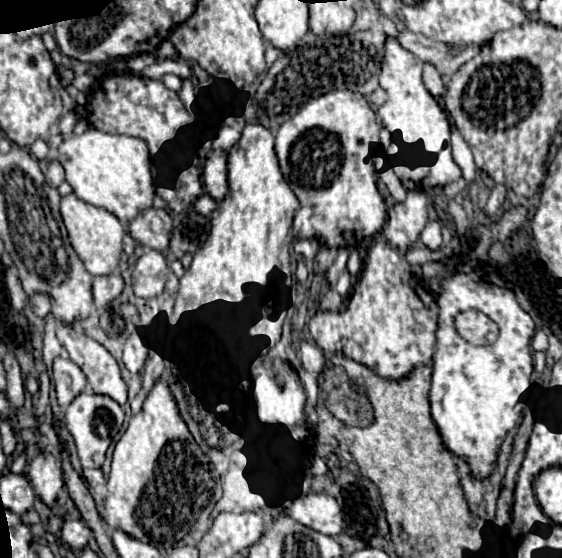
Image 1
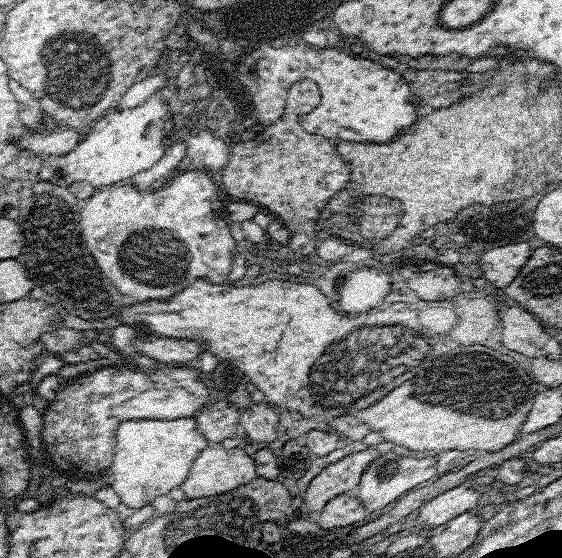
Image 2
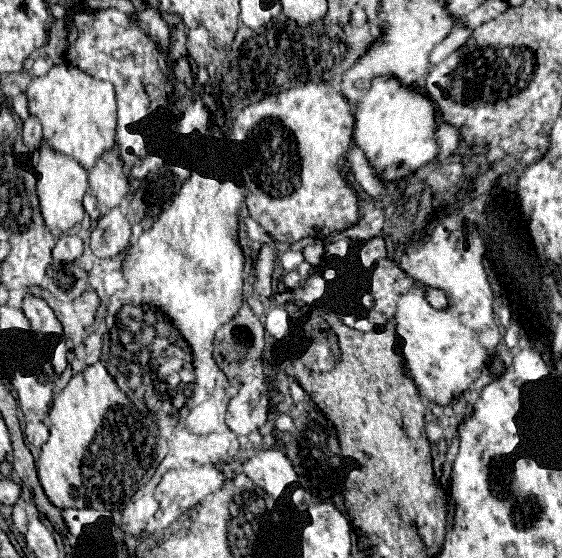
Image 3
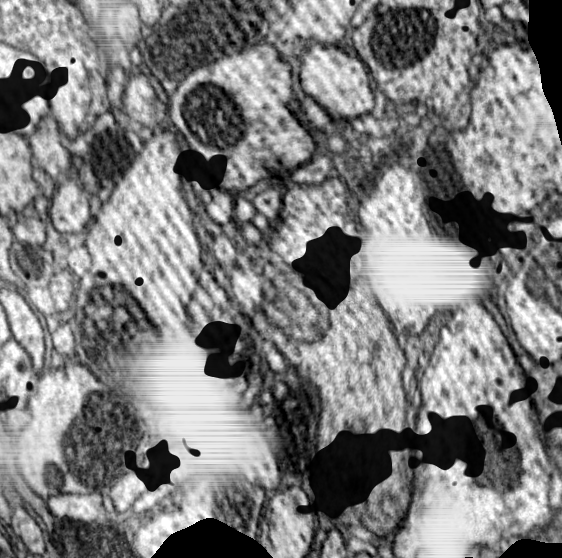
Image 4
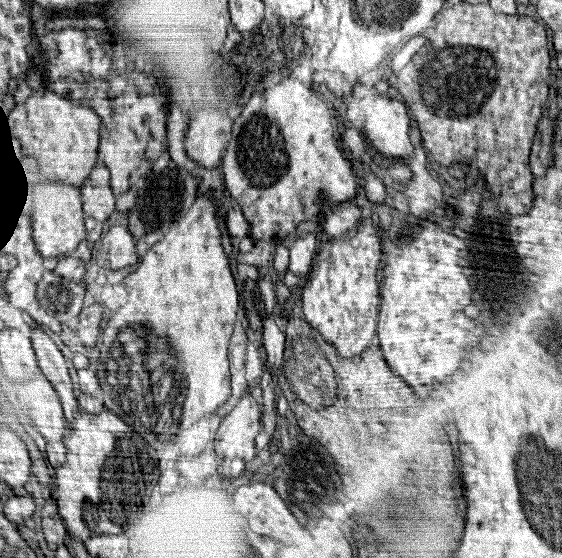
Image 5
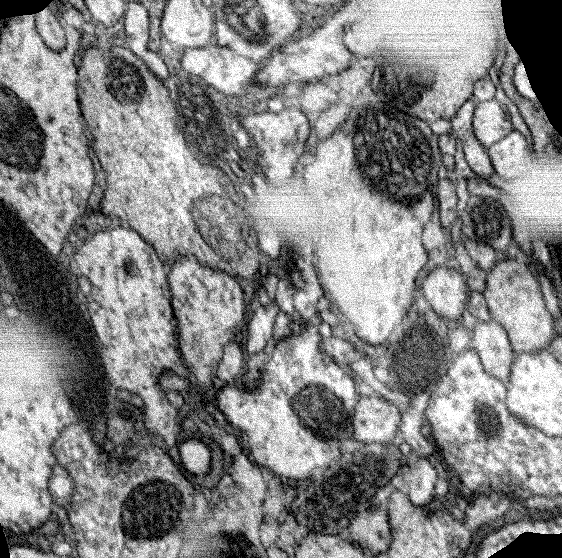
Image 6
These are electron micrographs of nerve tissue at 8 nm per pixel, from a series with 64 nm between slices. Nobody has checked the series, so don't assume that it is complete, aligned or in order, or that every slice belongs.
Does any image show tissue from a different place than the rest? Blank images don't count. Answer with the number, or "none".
none

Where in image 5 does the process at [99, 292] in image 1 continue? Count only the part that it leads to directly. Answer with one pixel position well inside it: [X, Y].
[70, 268]

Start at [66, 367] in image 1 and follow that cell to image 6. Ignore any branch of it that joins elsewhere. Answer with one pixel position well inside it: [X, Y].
[509, 154]

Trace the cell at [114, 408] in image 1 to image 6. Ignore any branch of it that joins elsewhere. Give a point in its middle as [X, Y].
[490, 124]

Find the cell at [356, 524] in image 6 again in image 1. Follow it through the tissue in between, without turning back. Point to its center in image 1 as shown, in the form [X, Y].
[283, 17]

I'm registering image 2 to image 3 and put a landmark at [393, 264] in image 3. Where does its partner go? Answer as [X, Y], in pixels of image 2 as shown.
[263, 133]

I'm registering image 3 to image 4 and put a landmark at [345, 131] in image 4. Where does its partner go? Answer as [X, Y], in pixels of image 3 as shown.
[396, 187]

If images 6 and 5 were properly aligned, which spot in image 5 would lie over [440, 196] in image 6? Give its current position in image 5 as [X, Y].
[97, 332]

